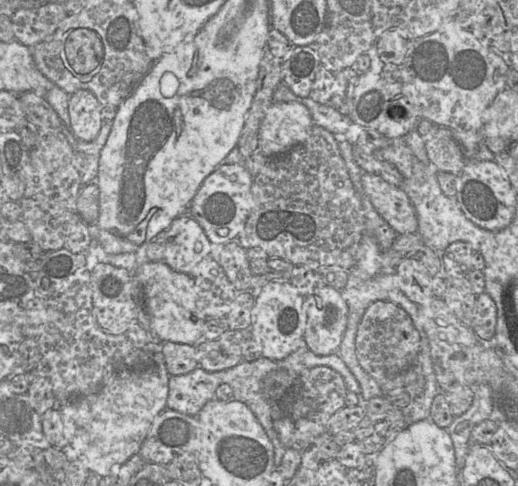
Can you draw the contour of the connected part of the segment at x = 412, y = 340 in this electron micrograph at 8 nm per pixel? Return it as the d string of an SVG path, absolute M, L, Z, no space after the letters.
M384 300L369 305L358 324L356 354L361 367L379 385L415 365L419 351L420 333L403 308Z

